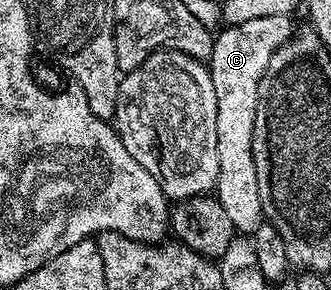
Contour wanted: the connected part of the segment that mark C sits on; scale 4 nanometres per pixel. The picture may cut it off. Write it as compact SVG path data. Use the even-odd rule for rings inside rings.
M249 19L249 22L251 25L243 24L239 33L228 33L223 29L215 37L209 58L217 109L231 109L231 113L235 113L235 117L231 117L231 125L217 125L217 133L223 133L223 157L227 157L227 165L231 165L231 169L223 169L223 199L220 203L225 207L236 232L243 235L253 233L263 221L261 199L255 201L255 189L235 181L235 173L247 173L247 177L251 177L253 155L247 157L247 137L253 139L255 124L251 122L251 101L257 103L257 87L261 83L259 61L263 61L263 57L271 57L275 41L279 41L279 33L287 33L287 25L283 25L283 21ZM259 41L263 41L263 49L255 49Z

